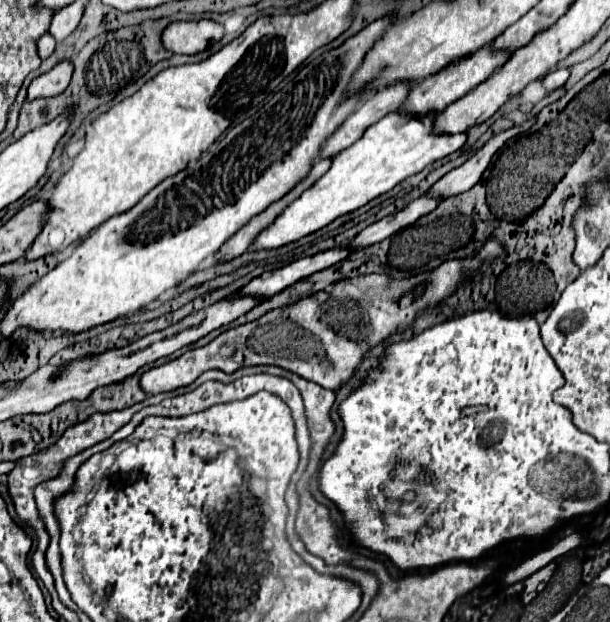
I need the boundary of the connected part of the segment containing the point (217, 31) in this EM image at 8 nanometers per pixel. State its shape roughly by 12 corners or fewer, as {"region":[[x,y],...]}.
{"region":[[216,21],[172,23],[162,35],[168,51],[202,53],[224,37]]}

